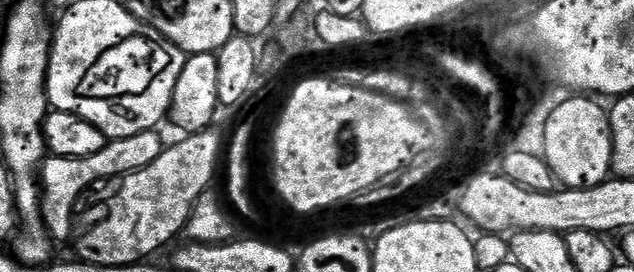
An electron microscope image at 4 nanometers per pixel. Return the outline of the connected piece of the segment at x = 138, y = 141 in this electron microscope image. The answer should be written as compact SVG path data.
M153 130L142 134L130 134L130 138L109 140L105 148L98 150L98 154L90 154L86 158L49 155L38 176L42 181L42 219L53 241L73 239L72 215L76 212L76 203L95 180L104 180L107 176L123 178L150 166L150 162L154 162L154 158L158 158L158 154L162 154L166 147L166 140L163 140L160 134L159 131Z

